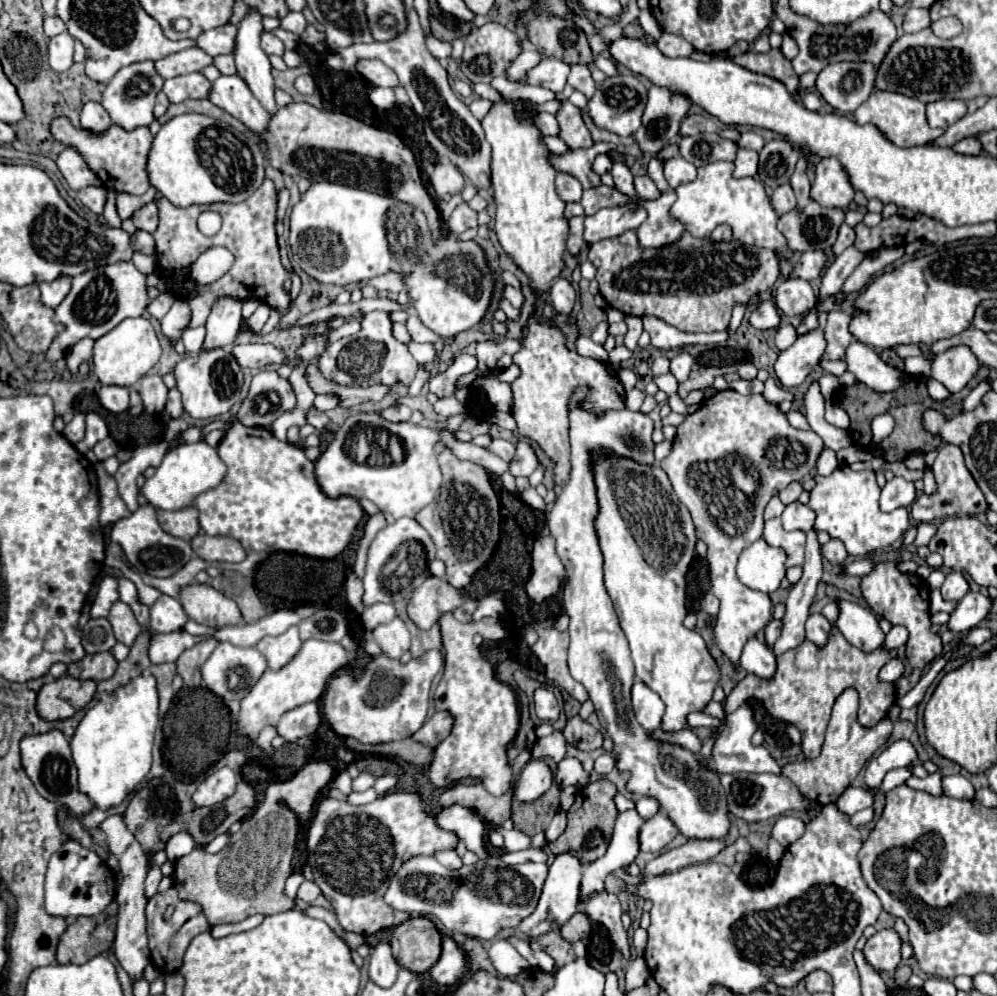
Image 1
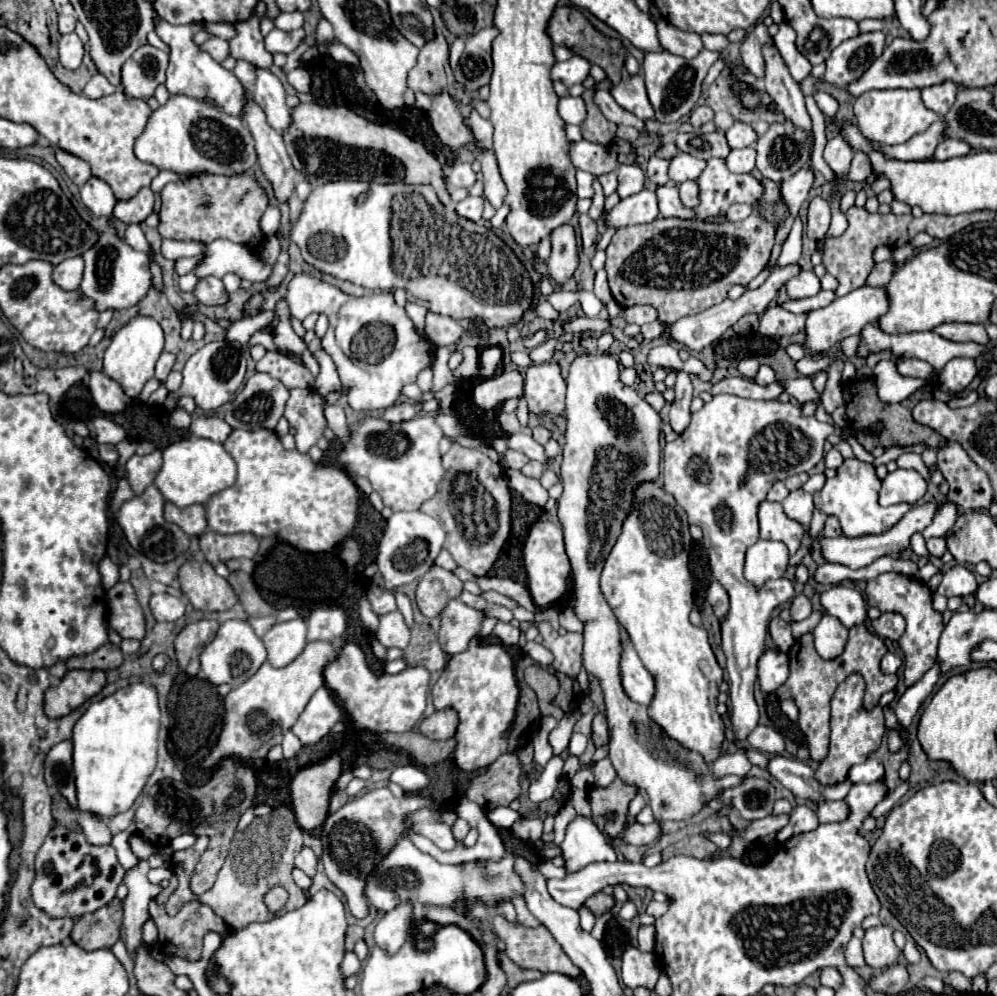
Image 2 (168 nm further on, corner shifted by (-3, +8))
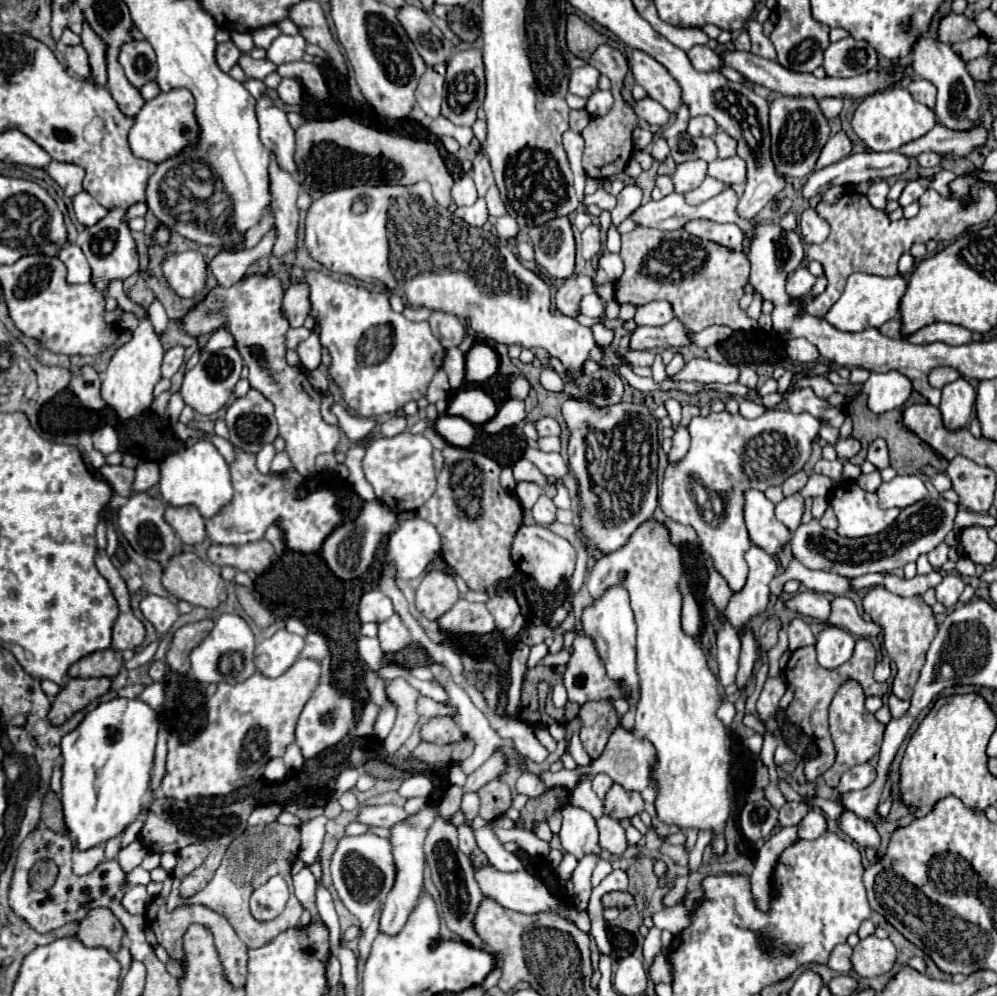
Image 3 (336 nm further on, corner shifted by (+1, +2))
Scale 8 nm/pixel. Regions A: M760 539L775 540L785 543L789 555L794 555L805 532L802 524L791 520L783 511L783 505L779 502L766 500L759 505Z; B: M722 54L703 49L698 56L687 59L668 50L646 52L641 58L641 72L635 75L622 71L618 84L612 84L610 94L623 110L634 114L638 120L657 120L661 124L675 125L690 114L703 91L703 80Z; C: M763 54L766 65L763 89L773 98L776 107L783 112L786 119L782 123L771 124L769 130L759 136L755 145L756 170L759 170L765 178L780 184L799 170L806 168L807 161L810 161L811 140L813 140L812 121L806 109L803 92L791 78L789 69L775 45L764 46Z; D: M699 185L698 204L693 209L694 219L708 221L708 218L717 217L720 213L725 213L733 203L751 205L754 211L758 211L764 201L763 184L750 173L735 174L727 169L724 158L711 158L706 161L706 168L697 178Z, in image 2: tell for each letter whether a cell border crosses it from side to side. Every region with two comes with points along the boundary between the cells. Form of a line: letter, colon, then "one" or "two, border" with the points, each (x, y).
A: one
B: two, border (641, 72), (648, 102), (653, 110), (652, 118)
C: two, border (785, 119), (789, 119), (800, 128), (810, 140)
D: one

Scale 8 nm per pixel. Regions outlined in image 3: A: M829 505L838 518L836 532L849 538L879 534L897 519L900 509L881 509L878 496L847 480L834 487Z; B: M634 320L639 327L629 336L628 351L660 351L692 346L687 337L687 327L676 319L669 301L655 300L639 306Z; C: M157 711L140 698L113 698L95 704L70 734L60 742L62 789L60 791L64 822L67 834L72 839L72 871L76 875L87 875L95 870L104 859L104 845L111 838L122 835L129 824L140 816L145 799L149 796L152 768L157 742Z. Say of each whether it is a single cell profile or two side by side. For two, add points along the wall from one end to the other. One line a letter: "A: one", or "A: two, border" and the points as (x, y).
A: one
B: two, border (675, 319), (673, 318), (661, 325), (639, 326)
C: two, border (103, 845), (94, 845), (84, 850), (73, 848)

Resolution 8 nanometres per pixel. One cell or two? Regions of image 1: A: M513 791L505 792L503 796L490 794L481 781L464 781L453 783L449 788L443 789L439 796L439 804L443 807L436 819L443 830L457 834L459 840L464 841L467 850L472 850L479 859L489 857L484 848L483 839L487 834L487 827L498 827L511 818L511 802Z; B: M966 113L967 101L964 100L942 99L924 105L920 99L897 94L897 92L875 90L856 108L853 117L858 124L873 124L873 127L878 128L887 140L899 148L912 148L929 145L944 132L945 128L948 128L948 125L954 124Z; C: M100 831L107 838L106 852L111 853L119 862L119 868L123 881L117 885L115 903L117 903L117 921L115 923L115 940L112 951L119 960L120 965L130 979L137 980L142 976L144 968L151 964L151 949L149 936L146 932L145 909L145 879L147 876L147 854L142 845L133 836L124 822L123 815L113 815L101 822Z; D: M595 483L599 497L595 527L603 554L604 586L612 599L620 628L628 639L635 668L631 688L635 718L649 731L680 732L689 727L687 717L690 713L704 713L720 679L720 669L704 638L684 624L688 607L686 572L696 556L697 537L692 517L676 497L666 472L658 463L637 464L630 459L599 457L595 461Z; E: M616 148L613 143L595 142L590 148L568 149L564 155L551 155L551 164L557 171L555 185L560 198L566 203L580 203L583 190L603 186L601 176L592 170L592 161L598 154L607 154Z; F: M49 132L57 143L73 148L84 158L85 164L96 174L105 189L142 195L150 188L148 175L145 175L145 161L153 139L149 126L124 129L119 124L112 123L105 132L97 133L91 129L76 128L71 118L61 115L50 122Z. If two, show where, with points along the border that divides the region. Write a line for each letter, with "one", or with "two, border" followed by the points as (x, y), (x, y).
A: two, border (443, 809), (454, 803), (464, 805), (469, 807), (487, 826)
B: two, border (926, 105), (924, 110), (927, 123), (932, 127), (937, 126), (943, 129)
C: one
D: two, border (635, 677), (637, 676), (651, 687), (664, 704), (659, 728)
E: two, border (557, 173), (560, 171), (571, 173), (579, 181), (583, 189)
F: one

